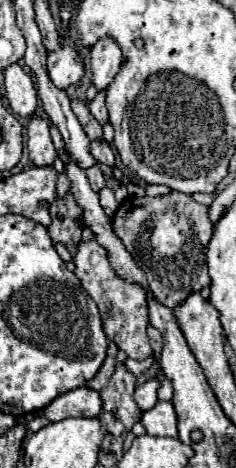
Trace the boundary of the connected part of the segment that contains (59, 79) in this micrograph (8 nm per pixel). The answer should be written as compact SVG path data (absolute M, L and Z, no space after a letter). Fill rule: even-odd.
M60 39L60 43L62 43L60 51L48 53L48 73L58 89L66 89L80 81L80 77L84 75L84 65L82 59L78 57L72 39Z

